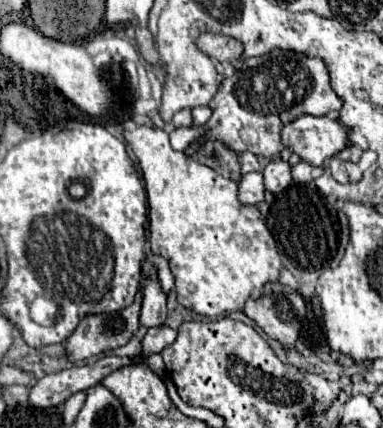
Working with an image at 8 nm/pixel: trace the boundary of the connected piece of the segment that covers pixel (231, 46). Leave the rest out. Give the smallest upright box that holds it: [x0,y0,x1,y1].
[198,33,242,61]

